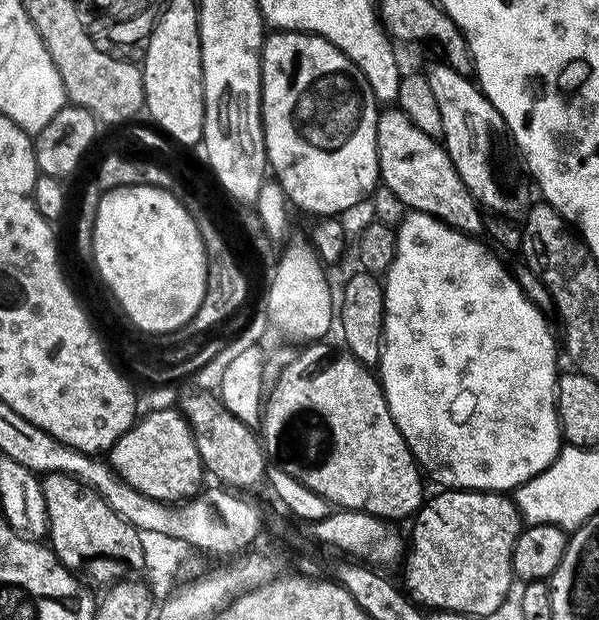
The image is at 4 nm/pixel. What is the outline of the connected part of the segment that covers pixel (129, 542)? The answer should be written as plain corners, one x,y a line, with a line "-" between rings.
52,472
41,480
44,504
47,505
47,521
49,523
48,543
58,556
58,562
71,569
79,569
85,563
94,563
97,559
107,559
110,563
130,563
143,558
144,541
138,528
133,527
124,517
109,507
108,501
93,488
64,472

